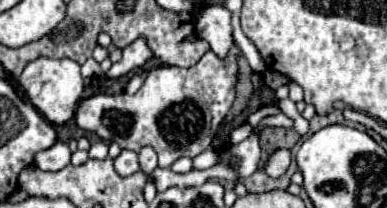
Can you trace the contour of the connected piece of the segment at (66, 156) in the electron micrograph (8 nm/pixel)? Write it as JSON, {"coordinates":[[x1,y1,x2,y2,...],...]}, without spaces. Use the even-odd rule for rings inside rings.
{"coordinates":[[57,141,53,147,35,155,35,165,41,171,61,171,69,163,71,163,71,149,63,141]]}

